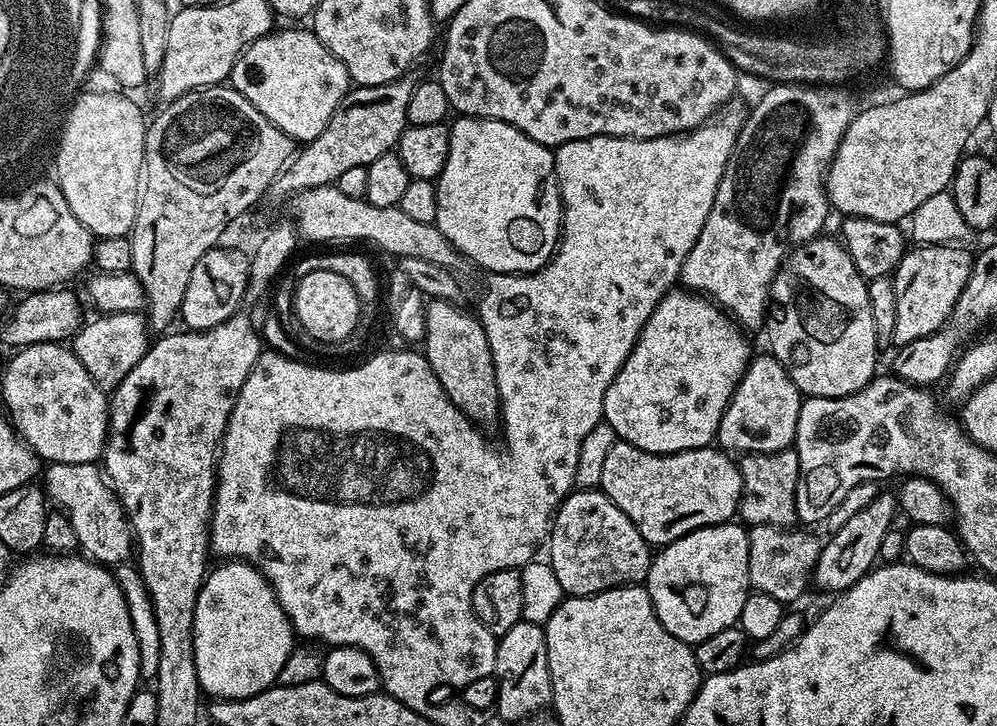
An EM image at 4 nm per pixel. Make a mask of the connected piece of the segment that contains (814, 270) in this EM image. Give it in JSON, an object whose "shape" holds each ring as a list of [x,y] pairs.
{"shape":[[[821,234],[814,240],[808,240],[805,244],[801,244],[789,255],[784,261],[784,267],[780,273],[774,278],[772,283],[772,291],[770,293],[770,303],[766,313],[766,333],[768,332],[768,344],[770,354],[781,364],[786,370],[786,374],[790,374],[790,378],[794,382],[794,386],[798,386],[798,390],[805,397],[817,396],[818,398],[838,398],[839,396],[849,396],[858,390],[862,390],[877,375],[876,369],[876,351],[878,345],[876,343],[876,323],[874,322],[874,314],[870,310],[870,294],[868,293],[868,281],[862,274],[858,274],[858,266],[854,266],[854,262],[850,258],[850,254],[844,248],[843,243],[835,235]]]}

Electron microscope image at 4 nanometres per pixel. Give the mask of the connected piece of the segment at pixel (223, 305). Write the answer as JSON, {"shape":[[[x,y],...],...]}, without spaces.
{"shape":[[[211,248],[190,270],[190,282],[186,282],[186,294],[180,303],[179,319],[183,327],[194,332],[204,332],[218,326],[241,311],[240,303],[245,303],[248,291],[249,253],[240,248]]]}

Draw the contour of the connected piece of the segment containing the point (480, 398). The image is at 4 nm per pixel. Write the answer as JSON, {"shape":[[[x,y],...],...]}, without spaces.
{"shape":[[[427,301],[422,355],[434,370],[442,390],[446,390],[453,406],[473,424],[485,426],[484,424],[492,424],[495,420],[497,423],[502,416],[496,367],[483,323],[463,310],[461,305],[449,301]]]}

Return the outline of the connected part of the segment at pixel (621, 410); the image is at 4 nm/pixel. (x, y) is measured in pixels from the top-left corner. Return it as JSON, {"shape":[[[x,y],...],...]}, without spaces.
{"shape":[[[670,290],[658,302],[646,326],[642,326],[634,350],[630,350],[622,370],[618,370],[604,395],[604,420],[613,433],[643,452],[653,454],[709,447],[716,440],[718,422],[722,422],[722,414],[754,355],[754,349],[744,337],[745,329],[719,304],[694,292],[676,291]]]}

